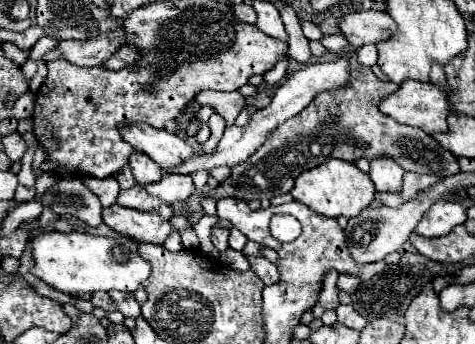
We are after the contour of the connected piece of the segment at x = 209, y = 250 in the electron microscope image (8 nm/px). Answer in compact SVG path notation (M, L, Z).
M203 215L195 225L193 225L193 231L197 233L199 237L199 249L207 255L211 255L213 259L219 259L219 251L215 249L215 245L211 243L211 227L217 223L217 217L207 217Z

